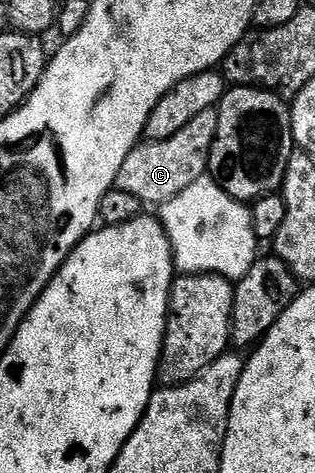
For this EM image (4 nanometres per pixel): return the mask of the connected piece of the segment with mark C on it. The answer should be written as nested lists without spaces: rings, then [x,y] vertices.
[[[210,108],[197,114],[197,118],[193,118],[185,130],[177,130],[173,138],[139,143],[129,158],[125,158],[115,179],[115,187],[125,190],[125,194],[133,194],[133,198],[142,200],[147,206],[162,206],[177,198],[177,194],[193,186],[197,178],[208,175],[213,142],[217,138],[218,117],[219,109]]]

